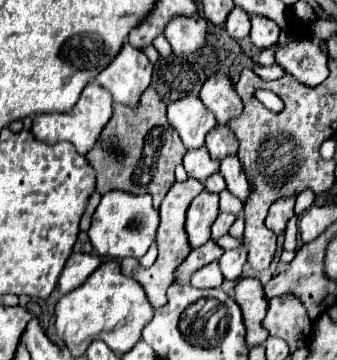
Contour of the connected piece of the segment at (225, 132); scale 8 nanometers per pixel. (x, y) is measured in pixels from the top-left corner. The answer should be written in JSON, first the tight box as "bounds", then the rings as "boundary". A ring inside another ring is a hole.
{"bounds":[206,125,238,159],"boundary":[[[216,125],[210,135],[206,135],[206,147],[214,159],[224,159],[226,155],[238,153],[238,139],[228,125]]]}

